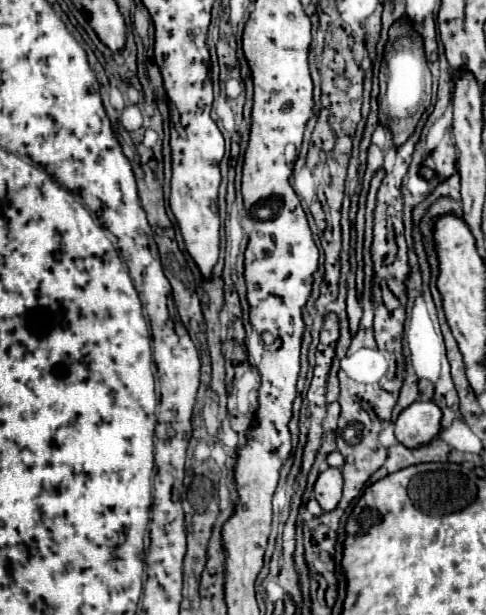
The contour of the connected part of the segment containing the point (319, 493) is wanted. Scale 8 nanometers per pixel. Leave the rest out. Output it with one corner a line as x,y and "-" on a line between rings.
327,468
325,472
321,472
313,486
315,500
325,512
337,506
337,502
341,500
341,490
343,490
343,476
339,468

